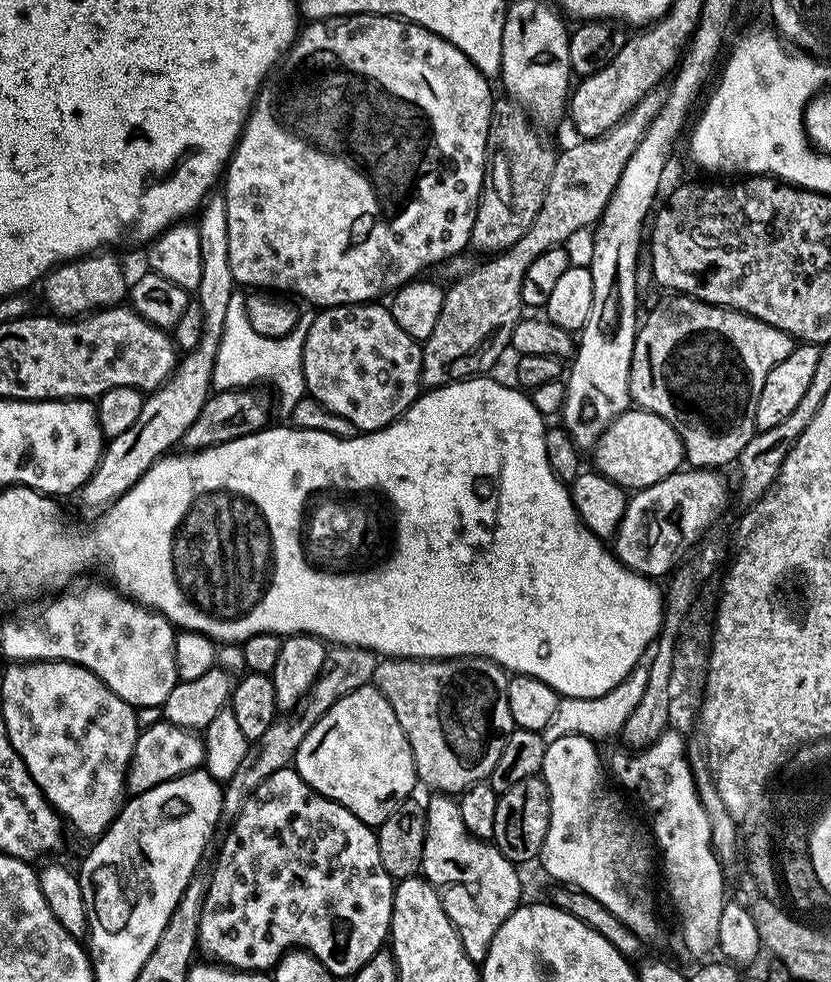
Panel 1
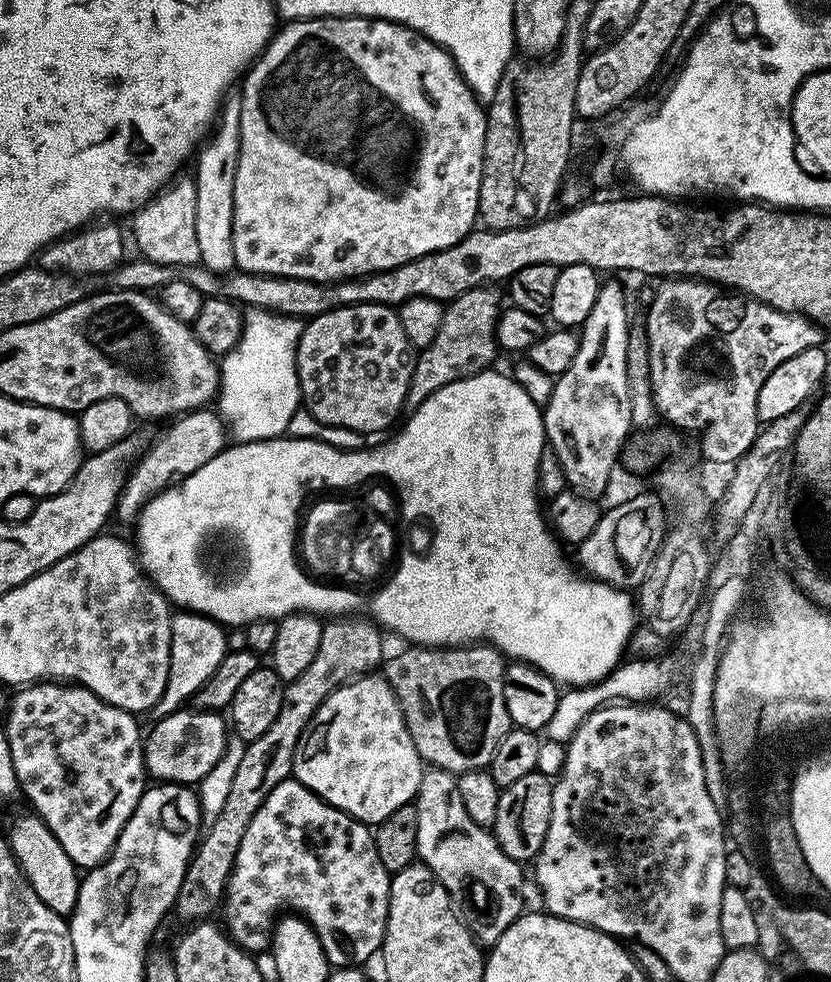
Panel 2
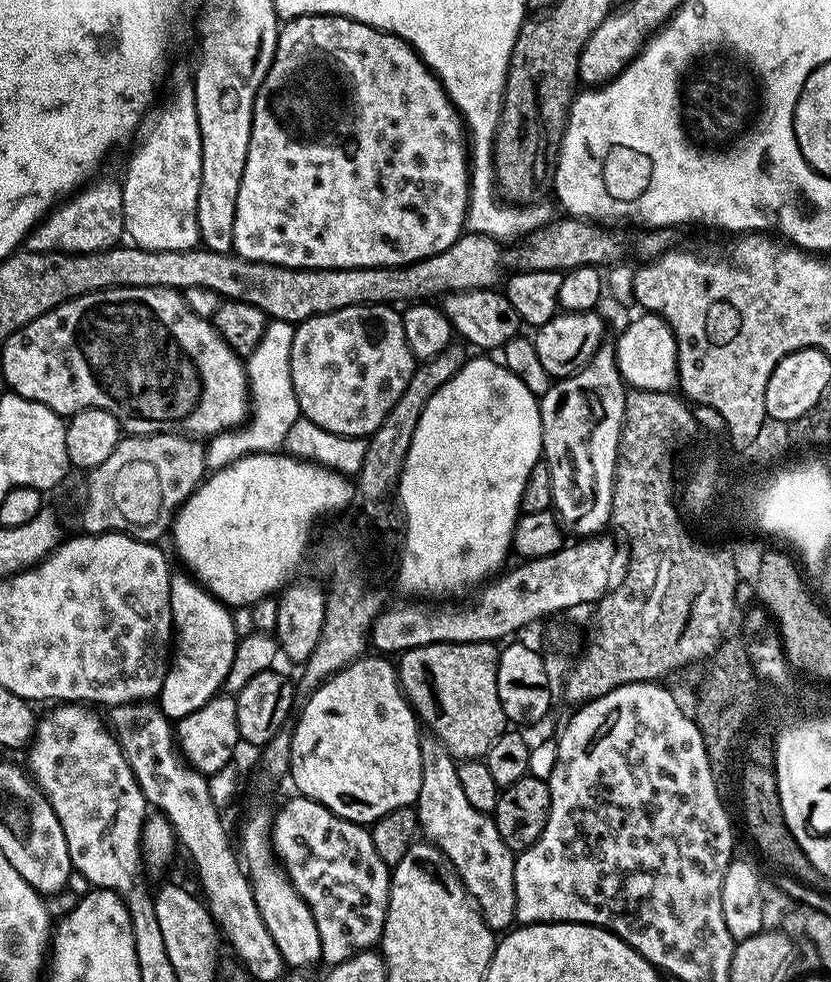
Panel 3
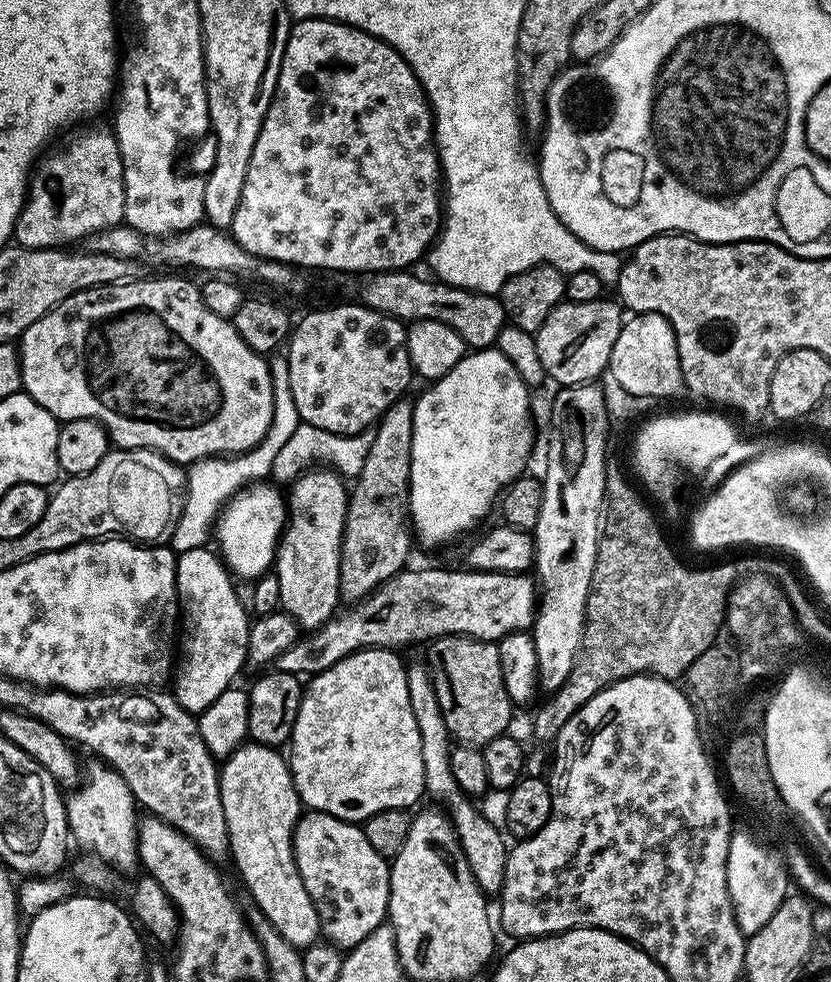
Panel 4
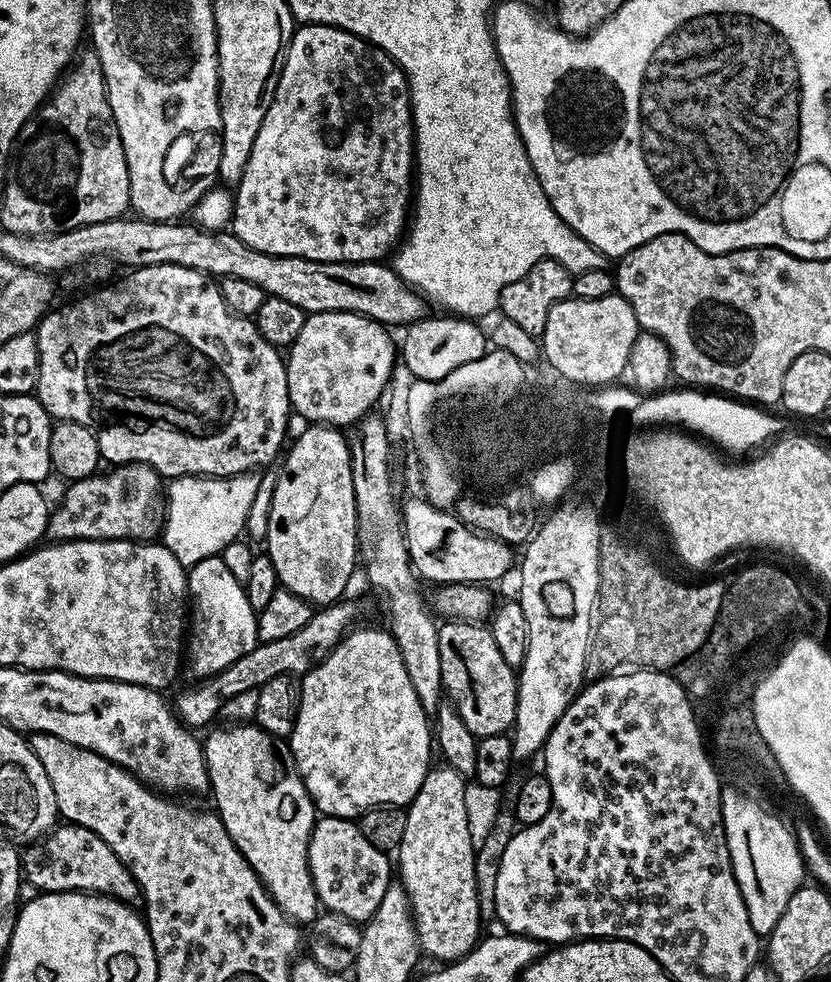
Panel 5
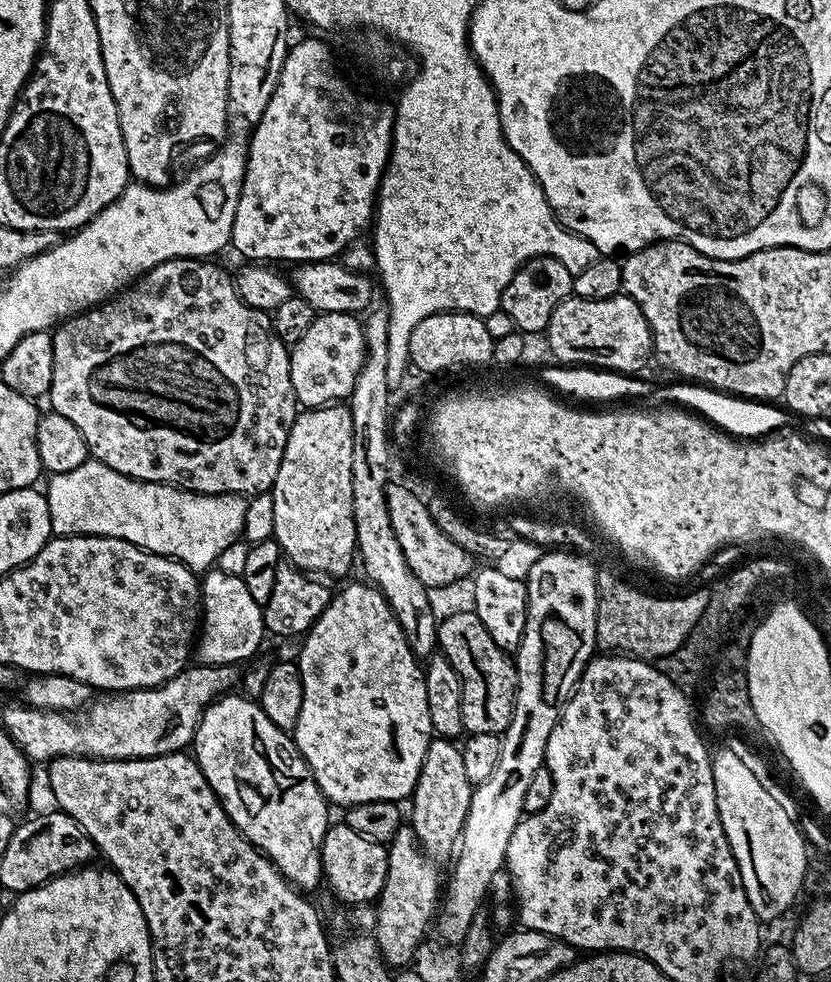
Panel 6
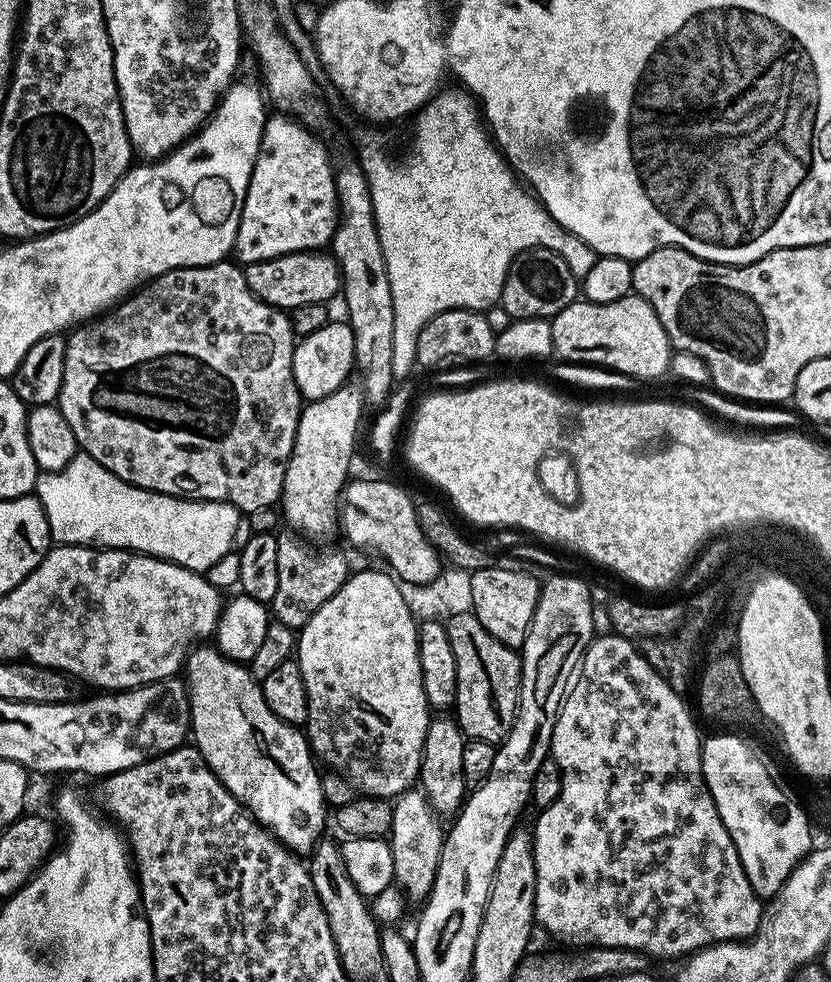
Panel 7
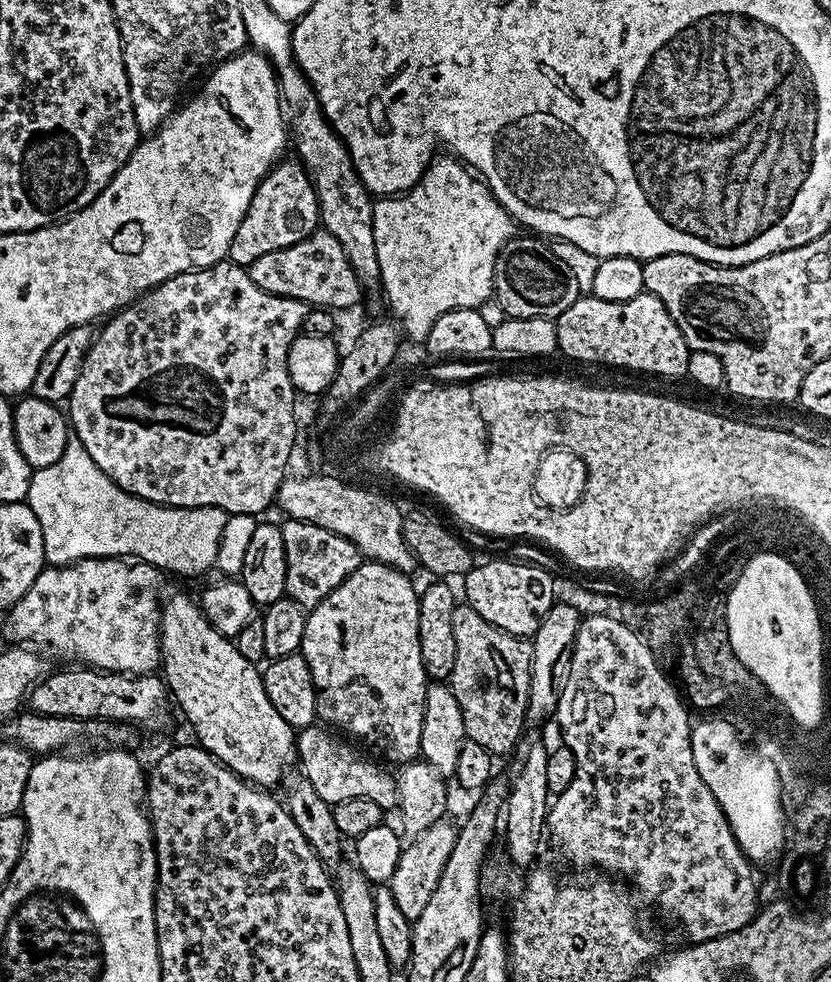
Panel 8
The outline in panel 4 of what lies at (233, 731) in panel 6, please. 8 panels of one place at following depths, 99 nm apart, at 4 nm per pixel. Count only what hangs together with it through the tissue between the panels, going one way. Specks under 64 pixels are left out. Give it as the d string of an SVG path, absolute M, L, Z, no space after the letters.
M245 742L235 752L226 757L219 765L220 793L222 794L222 810L226 814L226 830L228 831L228 850L230 860L236 863L248 892L252 895L251 903L260 909L261 914L298 949L309 948L321 939L320 915L302 882L302 874L298 874L298 866L292 849L292 835L296 823L302 815L300 795L294 786L292 769L275 747L255 742Z

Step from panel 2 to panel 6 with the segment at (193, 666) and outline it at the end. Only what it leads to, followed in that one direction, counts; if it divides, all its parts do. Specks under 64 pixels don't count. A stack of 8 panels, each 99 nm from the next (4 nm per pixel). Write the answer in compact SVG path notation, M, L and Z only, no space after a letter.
M208 570L203 573L199 581L200 599L202 601L202 623L198 628L198 657L201 664L231 664L240 666L243 660L251 661L256 651L260 648L260 643L266 637L264 627L264 609L246 590L246 582L243 575L232 572L216 572Z

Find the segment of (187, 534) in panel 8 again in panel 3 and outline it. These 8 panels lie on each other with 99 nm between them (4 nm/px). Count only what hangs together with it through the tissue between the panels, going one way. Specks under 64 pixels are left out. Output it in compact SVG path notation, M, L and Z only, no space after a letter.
M272 320L262 342L246 358L248 390L250 393L250 415L238 428L220 432L206 444L206 464L209 469L224 468L238 458L255 452L280 452L286 433L296 420L301 419L298 398L290 382L290 346L296 333L293 325L285 320Z

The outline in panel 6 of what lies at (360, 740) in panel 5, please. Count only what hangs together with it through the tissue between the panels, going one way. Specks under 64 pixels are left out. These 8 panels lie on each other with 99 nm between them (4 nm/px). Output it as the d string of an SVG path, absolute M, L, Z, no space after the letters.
M367 582L352 584L349 588L342 589L341 592L337 591L328 604L328 609L308 629L303 640L304 645L301 646L300 657L298 657L300 677L302 678L302 714L298 714L294 739L296 749L302 754L309 770L312 771L314 782L320 787L320 793L332 806L336 806L336 804L351 806L379 800L407 801L416 788L422 770L422 758L426 758L426 750L429 742L434 739L434 733L430 722L430 706L426 706L424 673L418 663L418 657L410 650L410 646L402 634L402 626L398 626L398 618L394 618L386 598L377 588Z

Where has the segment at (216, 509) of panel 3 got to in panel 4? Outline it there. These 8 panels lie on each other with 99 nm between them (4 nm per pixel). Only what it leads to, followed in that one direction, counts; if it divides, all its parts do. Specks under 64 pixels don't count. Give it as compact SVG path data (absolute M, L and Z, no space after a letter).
M253 482L240 489L224 506L224 511L216 517L214 540L220 543L219 555L222 557L229 573L237 577L245 576L248 582L255 581L273 567L276 558L276 545L280 543L280 534L286 523L286 500L281 489L272 482Z

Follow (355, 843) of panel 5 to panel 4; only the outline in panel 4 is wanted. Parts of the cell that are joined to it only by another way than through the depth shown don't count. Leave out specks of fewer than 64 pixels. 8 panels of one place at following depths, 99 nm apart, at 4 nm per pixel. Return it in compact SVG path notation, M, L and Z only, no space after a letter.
M305 811L301 815L300 821L296 823L296 829L292 835L292 849L298 866L298 874L302 874L302 882L320 915L320 931L325 941L335 944L341 950L347 950L358 946L358 942L362 942L362 938L366 938L366 934L374 934L374 930L378 930L378 926L385 923L388 914L388 895L390 894L390 878L388 877L390 864L385 857L378 854L378 850L374 850L374 846L370 846L370 842L366 842L366 834L359 823L351 820L339 820L337 816L331 816L325 812Z

